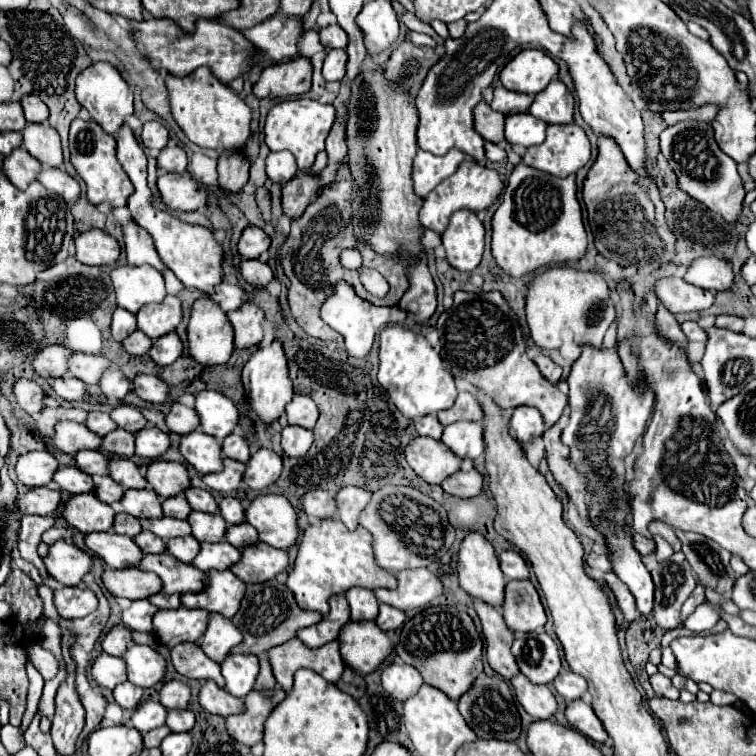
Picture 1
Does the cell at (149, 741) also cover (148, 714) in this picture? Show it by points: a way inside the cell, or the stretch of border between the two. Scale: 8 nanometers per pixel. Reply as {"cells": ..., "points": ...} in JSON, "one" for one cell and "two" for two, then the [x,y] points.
{"cells":"two","points":[[143,736],[146,733],[148,733],[148,731],[152,731],[152,729],[157,729],[158,727],[164,726],[166,724]]}

